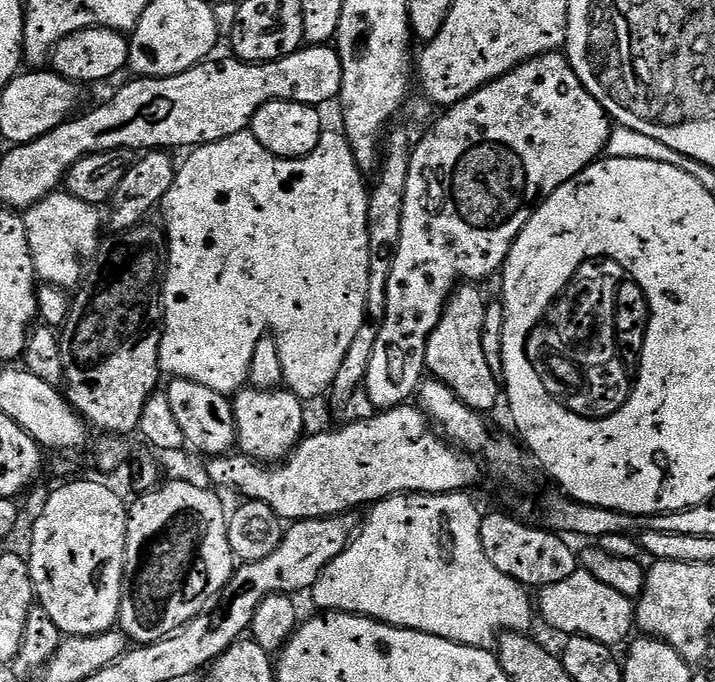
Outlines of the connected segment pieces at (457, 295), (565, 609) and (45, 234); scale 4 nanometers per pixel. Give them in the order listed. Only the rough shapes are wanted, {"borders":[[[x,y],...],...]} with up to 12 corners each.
{"borders":[[[472,282],[448,297],[426,368],[475,412],[502,400],[482,350],[486,299]],[[583,570],[539,589],[538,616],[609,646],[634,632],[633,601]],[[57,190],[23,213],[36,275],[79,285],[102,243],[97,205]]]}

